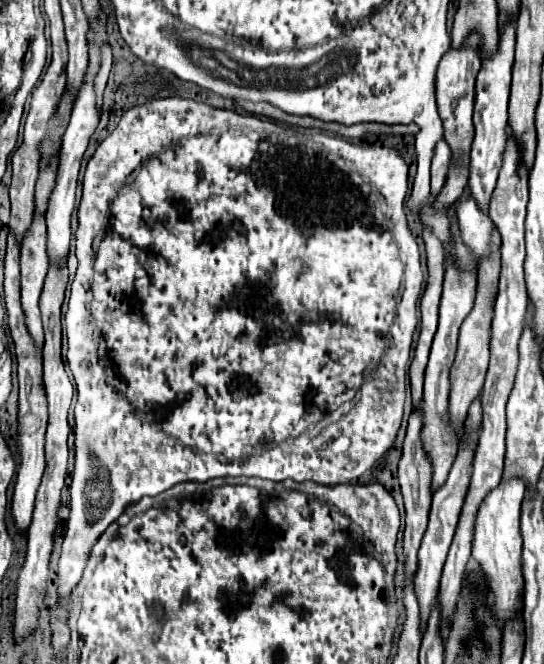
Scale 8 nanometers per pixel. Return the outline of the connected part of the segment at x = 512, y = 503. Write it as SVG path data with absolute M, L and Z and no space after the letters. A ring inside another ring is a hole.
M513 479L509 483L501 483L495 491L491 491L485 501L481 503L477 523L475 523L475 535L473 535L473 553L471 559L477 561L483 571L487 573L487 579L491 581L491 591L495 593L495 605L499 607L499 617L505 621L515 607L519 607L519 597L523 591L523 573L521 573L521 533L519 533L519 511L523 503L525 485L521 479Z

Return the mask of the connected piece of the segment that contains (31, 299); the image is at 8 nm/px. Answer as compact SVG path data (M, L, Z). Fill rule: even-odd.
M33 219L31 229L21 245L21 307L25 311L27 331L37 347L43 345L43 323L39 311L39 295L43 291L43 279L47 275L47 251L45 251L47 229L45 221Z

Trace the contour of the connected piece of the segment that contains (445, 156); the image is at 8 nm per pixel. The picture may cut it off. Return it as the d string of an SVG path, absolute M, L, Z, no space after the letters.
M439 141L431 165L431 193L439 193L443 189L449 165L451 165L451 147L445 141Z

